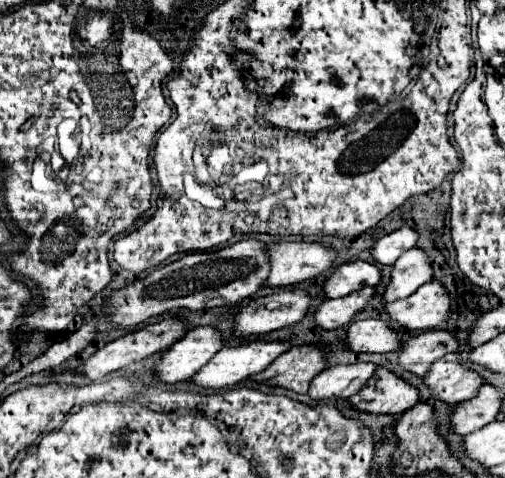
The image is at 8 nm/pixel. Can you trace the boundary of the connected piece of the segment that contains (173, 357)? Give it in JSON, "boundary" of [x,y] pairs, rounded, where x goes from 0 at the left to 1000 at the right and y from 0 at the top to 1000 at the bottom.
{"boundary":[[[418,680],[386,684],[319,747],[307,776],[327,801],[378,793],[406,759],[426,747],[438,726],[442,705],[434,688]]]}

